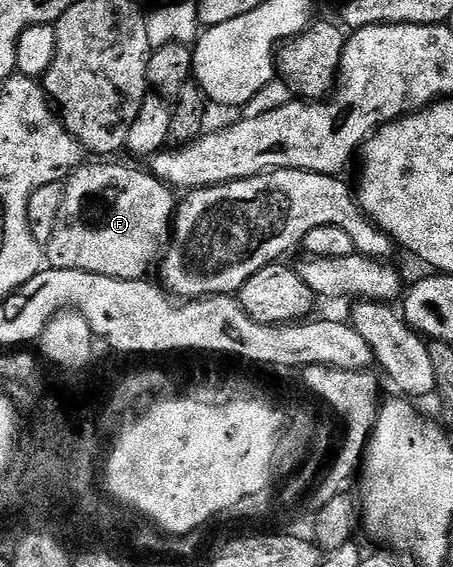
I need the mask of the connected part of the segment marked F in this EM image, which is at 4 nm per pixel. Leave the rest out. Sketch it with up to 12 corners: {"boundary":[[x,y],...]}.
{"boundary":[[84,162],[63,184],[52,268],[142,280],[177,196]]}

